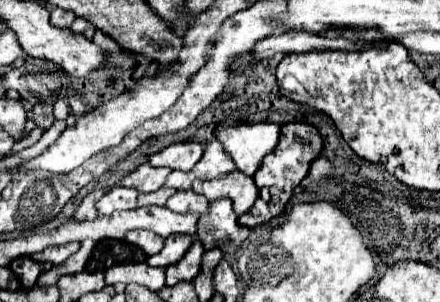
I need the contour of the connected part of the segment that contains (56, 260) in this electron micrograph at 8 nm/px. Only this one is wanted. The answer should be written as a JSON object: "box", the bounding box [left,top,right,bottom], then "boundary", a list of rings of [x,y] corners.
{"box":[31,242,79,264],"boundary":[[[71,242],[71,244],[65,244],[65,246],[51,246],[51,248],[45,248],[41,252],[37,252],[35,256],[31,256],[35,262],[51,262],[51,264],[61,264],[65,262],[71,254],[75,254],[75,250],[79,248],[77,242]]]}

